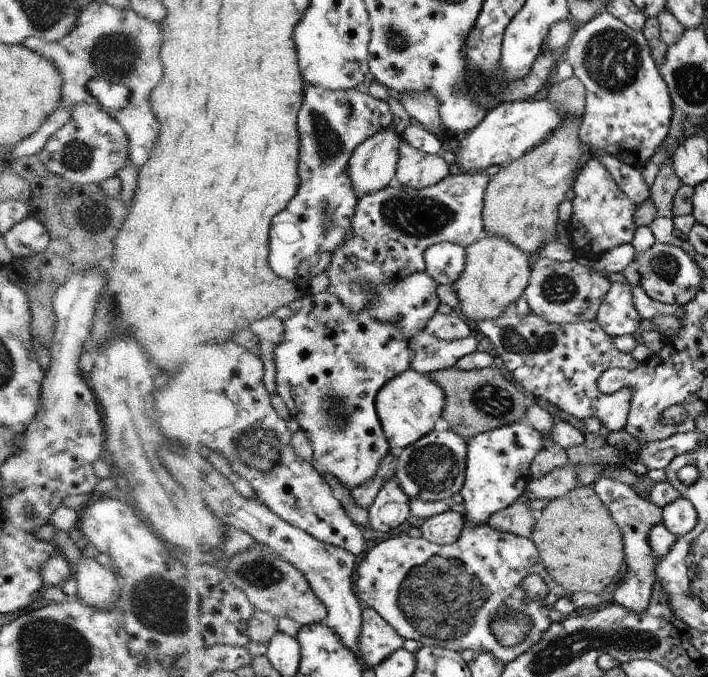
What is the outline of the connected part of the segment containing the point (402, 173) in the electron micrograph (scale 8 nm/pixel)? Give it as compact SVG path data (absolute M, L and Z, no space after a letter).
M404 137L400 154L397 178L403 185L412 188L422 190L434 186L454 170L444 161L442 153L428 154L414 148Z

